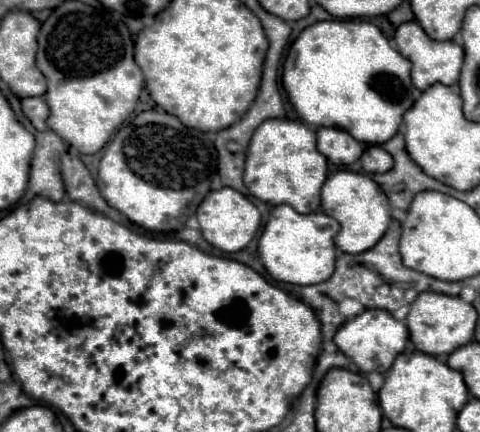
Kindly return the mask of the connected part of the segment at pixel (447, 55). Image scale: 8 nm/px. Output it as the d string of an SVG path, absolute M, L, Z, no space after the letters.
M407 21L397 27L395 31L395 43L403 57L407 57L413 63L411 77L413 85L421 91L425 91L433 83L443 85L455 85L459 81L461 65L463 65L463 47L455 41L433 41L417 21Z

